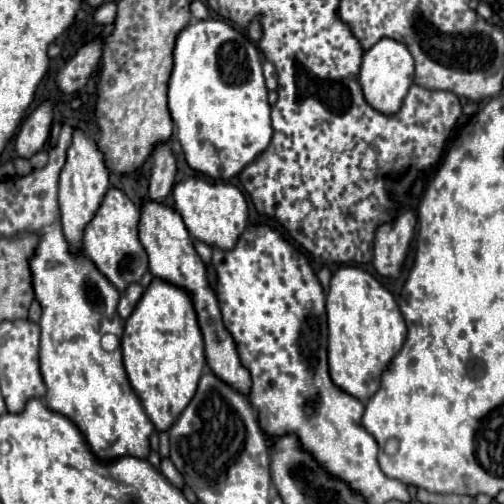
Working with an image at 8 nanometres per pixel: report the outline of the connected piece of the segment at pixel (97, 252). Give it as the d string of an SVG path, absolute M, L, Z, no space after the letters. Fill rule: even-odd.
M111 187L93 219L87 223L83 231L83 251L85 255L97 265L97 269L119 289L123 291L127 285L141 281L141 277L147 273L147 253L139 241L137 233L137 221L139 221L139 209L137 205L117 187Z

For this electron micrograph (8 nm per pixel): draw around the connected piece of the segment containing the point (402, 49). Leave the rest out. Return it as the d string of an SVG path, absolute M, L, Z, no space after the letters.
M381 39L363 55L359 81L365 93L365 101L383 115L395 115L401 109L401 103L413 83L413 73L415 69L413 69L413 57L409 49L403 43L397 43L393 39Z

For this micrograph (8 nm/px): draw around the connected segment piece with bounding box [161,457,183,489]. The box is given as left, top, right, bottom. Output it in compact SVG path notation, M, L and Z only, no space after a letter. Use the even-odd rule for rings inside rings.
M161 457L161 473L163 473L173 485L177 485L179 489L183 487L183 477L181 477L181 473L175 469L175 465L171 465L171 459L169 459L169 457Z

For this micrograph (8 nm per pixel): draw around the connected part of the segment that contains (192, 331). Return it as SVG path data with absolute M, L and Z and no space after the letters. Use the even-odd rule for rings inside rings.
M153 277L135 311L125 321L125 333L121 337L123 363L135 393L153 421L155 429L167 431L175 417L187 407L187 401L195 395L199 377L205 371L203 335L197 323L197 313L191 303L191 295L165 279Z

